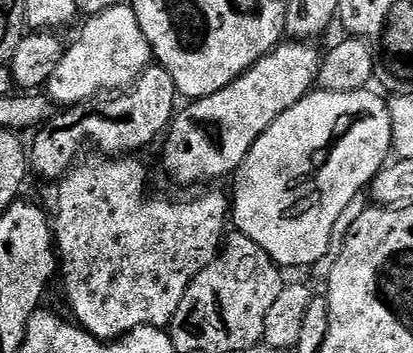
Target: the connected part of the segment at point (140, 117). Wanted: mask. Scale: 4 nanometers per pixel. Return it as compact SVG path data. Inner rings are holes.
M149 66L132 85L130 95L132 95L132 100L113 102L112 109L108 112L108 120L96 112L90 113L89 116L80 117L72 113L75 111L64 110L61 111L64 112L61 116L60 113L53 115L50 126L41 127L35 133L37 136L32 140L32 148L30 144L31 171L35 175L37 172L38 175L45 176L46 179L52 180L51 182L59 181L64 173L73 167L77 157L81 155L81 153L79 154L80 139L83 138L84 132L100 132L107 124L112 127L112 141L108 144L109 150L107 149L109 153L139 153L136 151L146 147L151 142L152 136L158 135L160 131L163 133L171 125L174 113L178 108L178 103L176 104L178 93L174 86L174 78L170 78L170 74L164 68ZM136 120L141 124L140 132L136 129Z

